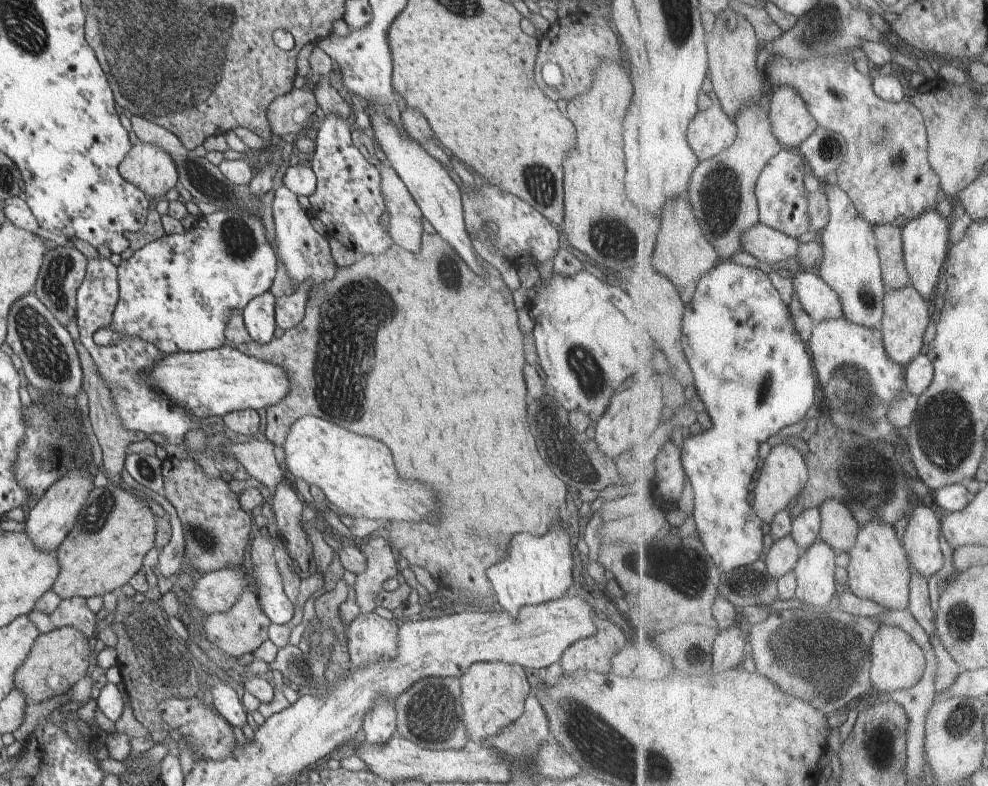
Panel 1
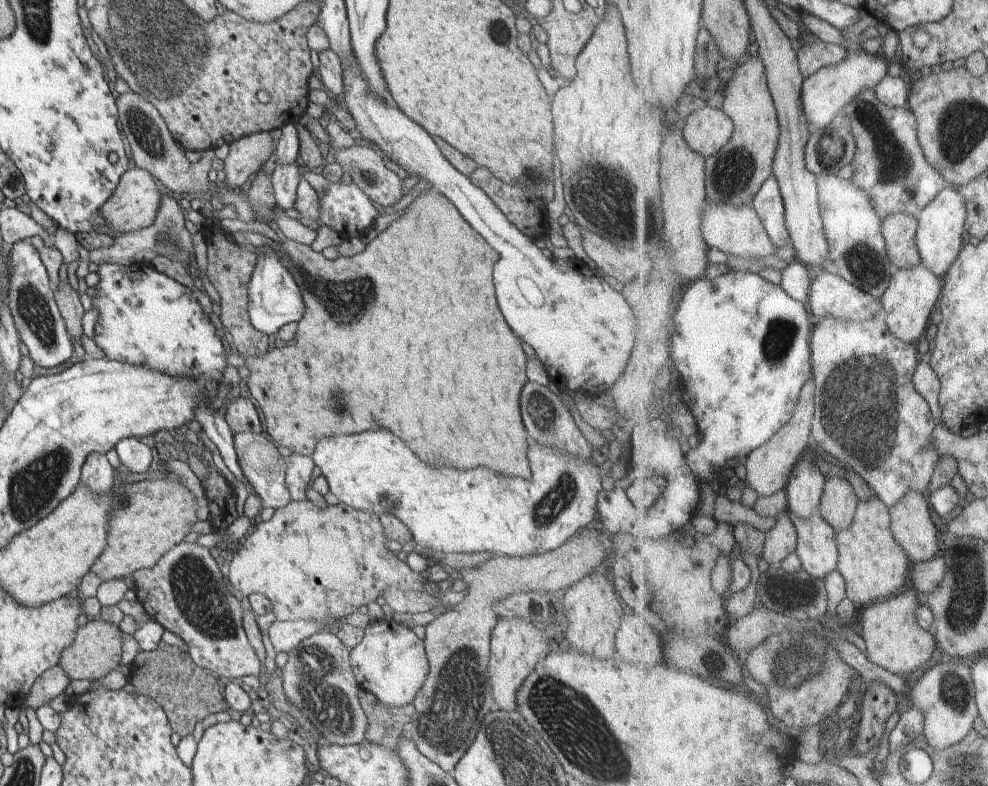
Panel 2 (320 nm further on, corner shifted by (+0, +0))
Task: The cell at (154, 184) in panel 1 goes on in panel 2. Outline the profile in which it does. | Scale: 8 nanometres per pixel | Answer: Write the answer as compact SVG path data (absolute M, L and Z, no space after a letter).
M135 166L128 168L122 174L116 190L104 206L100 208L100 212L102 212L102 218L110 224L109 229L114 234L135 232L151 226L156 220L156 214L158 214L158 208L160 208L160 198L162 198L162 192L158 188L158 182L150 176L148 170Z

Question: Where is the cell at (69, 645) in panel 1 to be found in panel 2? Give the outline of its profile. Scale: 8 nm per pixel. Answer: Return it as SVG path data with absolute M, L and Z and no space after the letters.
M102 616L90 619L88 624L80 626L76 630L74 644L62 650L58 666L68 674L70 680L89 680L95 681L107 675L111 670L120 668L122 655L122 632L116 624L106 622Z

